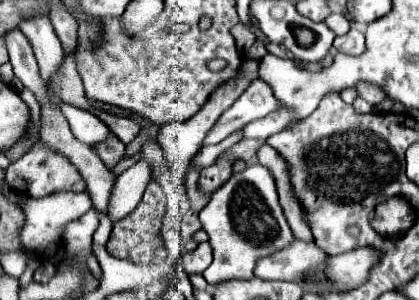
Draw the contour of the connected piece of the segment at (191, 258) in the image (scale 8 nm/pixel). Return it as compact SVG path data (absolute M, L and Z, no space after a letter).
M202 242L194 252L184 254L180 262L180 270L184 270L188 276L190 274L202 274L212 262L212 246L208 242Z

